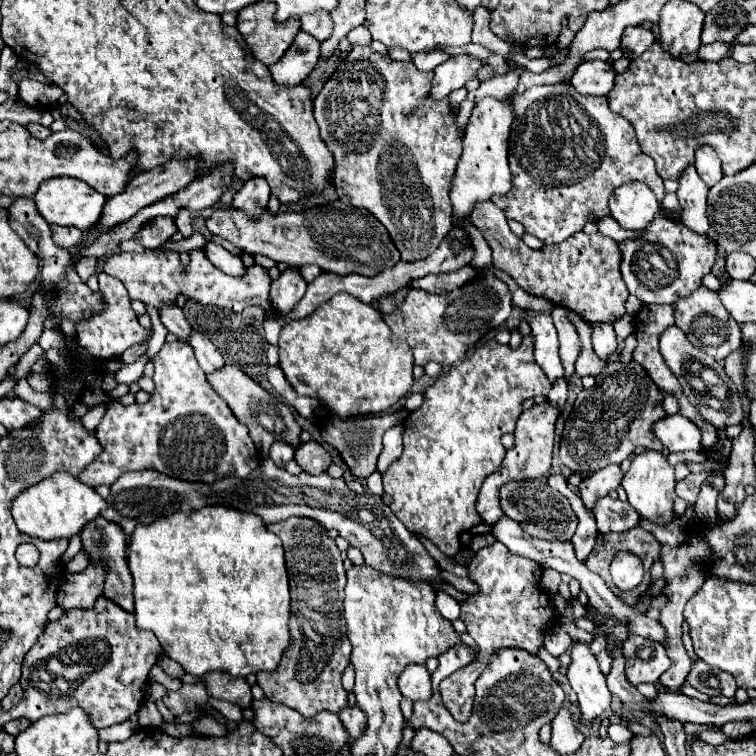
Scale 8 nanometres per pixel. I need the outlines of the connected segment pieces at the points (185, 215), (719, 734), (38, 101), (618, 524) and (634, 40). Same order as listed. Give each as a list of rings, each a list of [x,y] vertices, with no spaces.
[[[181,210],[179,212],[179,216],[175,218],[175,224],[177,224],[177,228],[179,228],[179,232],[183,234],[183,236],[191,236],[191,212],[189,210]]]
[[[719,728],[719,730],[707,730],[707,732],[701,732],[699,738],[701,738],[703,742],[709,742],[709,744],[723,744],[729,736]]]
[[[23,78],[19,82],[19,98],[35,108],[47,108],[51,104],[55,104],[59,100],[59,96],[63,94],[63,90],[55,84],[47,84],[47,82],[37,82],[31,78]]]
[[[603,496],[601,500],[597,500],[597,504],[593,506],[593,516],[597,520],[597,530],[601,534],[625,532],[635,528],[639,522],[639,516],[631,504],[613,500],[609,496]]]
[[[629,26],[629,28],[625,28],[623,38],[621,38],[621,50],[623,50],[625,58],[633,60],[633,58],[641,56],[653,42],[655,42],[655,36],[651,30],[647,30],[643,26]]]

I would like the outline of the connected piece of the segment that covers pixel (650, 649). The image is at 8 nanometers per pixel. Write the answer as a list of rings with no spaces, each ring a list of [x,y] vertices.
[[[631,634],[623,642],[623,652],[627,660],[625,676],[631,684],[657,682],[657,678],[669,668],[665,648],[661,648],[659,642]]]

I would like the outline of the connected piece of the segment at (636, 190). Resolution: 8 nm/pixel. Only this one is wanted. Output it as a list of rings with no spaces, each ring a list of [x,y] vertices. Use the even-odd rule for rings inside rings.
[[[629,182],[611,194],[609,210],[623,228],[641,230],[659,212],[659,202],[645,184]]]

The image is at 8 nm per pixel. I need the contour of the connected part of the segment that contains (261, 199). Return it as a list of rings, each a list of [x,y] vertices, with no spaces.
[[[253,178],[243,184],[241,190],[235,192],[231,208],[243,210],[251,220],[259,220],[267,208],[269,200],[269,184],[263,178]]]

